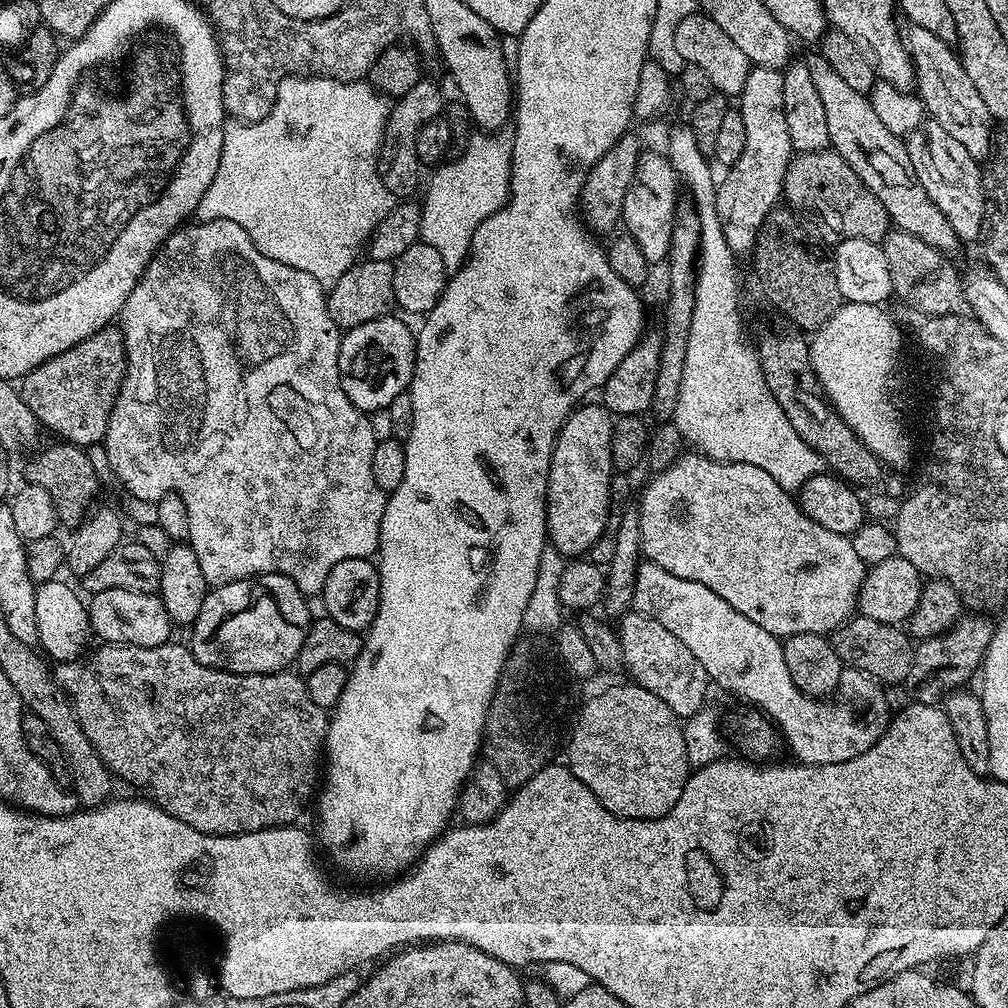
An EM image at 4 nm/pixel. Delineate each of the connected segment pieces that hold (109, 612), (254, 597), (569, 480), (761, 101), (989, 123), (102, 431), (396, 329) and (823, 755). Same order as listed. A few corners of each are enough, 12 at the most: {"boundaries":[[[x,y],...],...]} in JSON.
{"boundaries":[[[104,590],[87,605],[106,644],[162,646],[174,625],[157,593]],[[282,574],[212,588],[190,626],[202,666],[283,672],[311,628]],[[572,409],[548,475],[547,543],[591,553],[608,524],[613,413]],[[749,67],[746,148],[716,184],[722,238],[751,253],[794,155],[781,69]],[[902,39],[925,113],[975,160],[994,121],[949,41]],[[109,326],[23,377],[53,437],[103,441],[127,368]],[[389,314],[347,329],[340,381],[375,414],[409,391],[413,329]],[[641,563],[631,607],[709,681],[776,725],[801,764],[861,756],[885,685],[845,667],[807,696],[783,643],[710,586]]]}

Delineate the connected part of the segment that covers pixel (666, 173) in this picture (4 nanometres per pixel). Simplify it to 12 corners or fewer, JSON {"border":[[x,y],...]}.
{"border":[[641,151],[622,224],[649,265],[667,261],[678,178]]}

